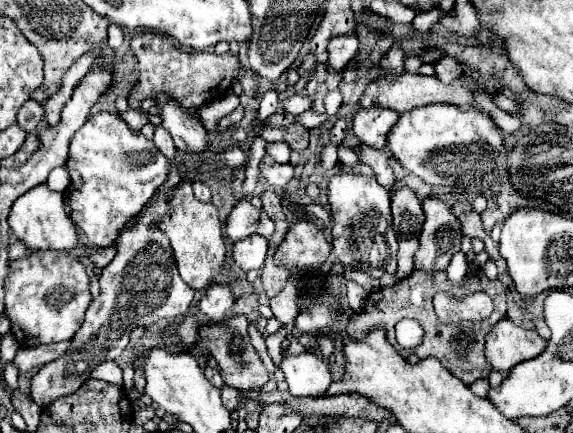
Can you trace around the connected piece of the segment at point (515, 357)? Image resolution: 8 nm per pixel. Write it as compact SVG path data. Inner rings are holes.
M502 318L492 326L486 334L486 358L494 370L506 374L512 366L536 358L546 348L546 340L542 340L534 330L520 328L508 318Z

